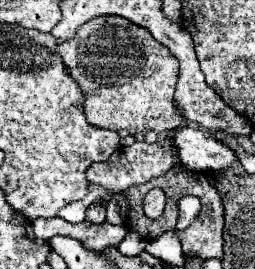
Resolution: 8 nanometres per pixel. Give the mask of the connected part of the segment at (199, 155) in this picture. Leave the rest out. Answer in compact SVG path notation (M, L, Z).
M188 124L174 132L172 144L178 150L182 166L188 170L220 170L236 162L232 150L214 134L208 134L206 130Z

